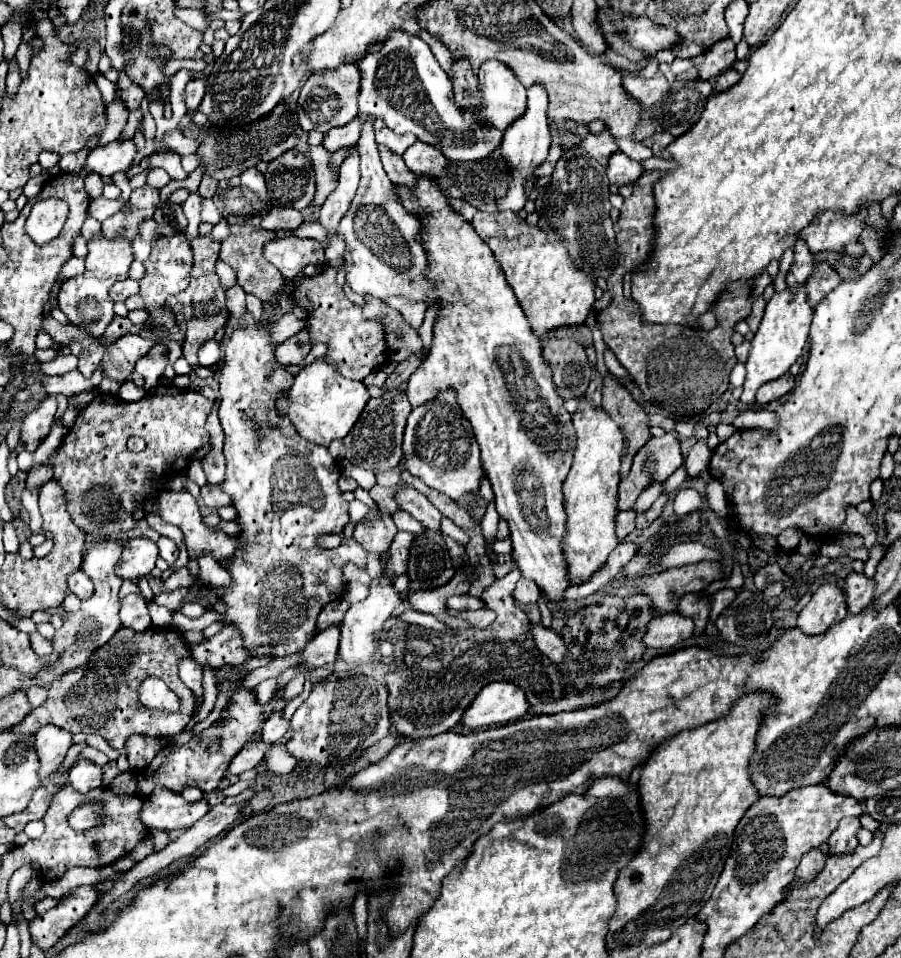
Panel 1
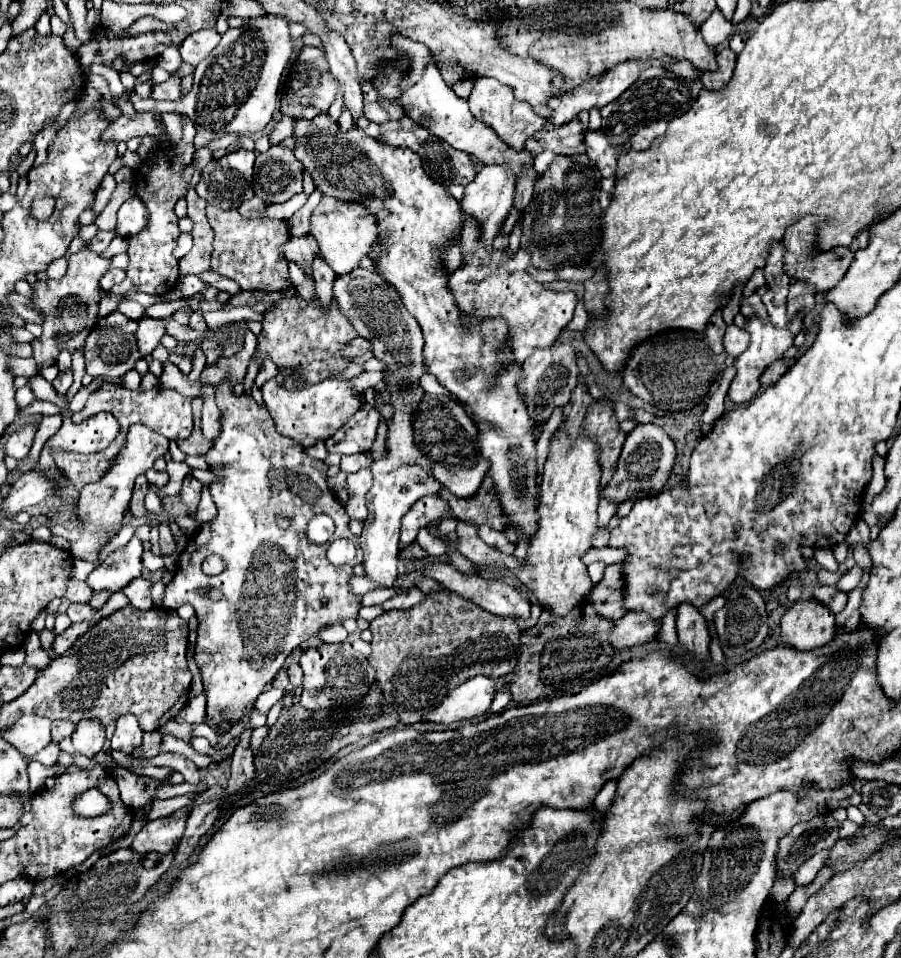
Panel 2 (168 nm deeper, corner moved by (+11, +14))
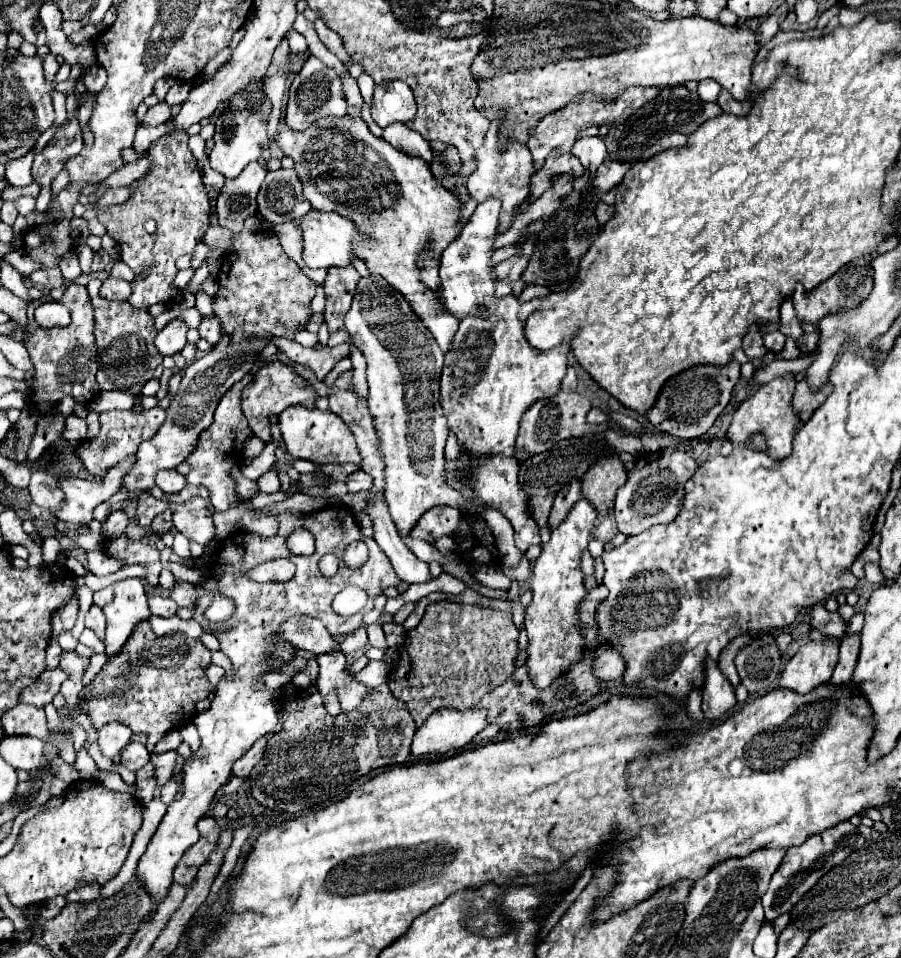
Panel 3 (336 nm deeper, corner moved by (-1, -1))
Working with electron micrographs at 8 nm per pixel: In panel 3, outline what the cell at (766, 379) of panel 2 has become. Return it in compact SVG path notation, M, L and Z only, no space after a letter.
M807 378L799 380L795 394L793 394L793 402L791 402L795 416L801 422L809 420L809 416L821 406L821 402L825 400L825 396L829 396L829 392L831 392L831 384L825 384L819 392L813 392L811 386L807 384Z

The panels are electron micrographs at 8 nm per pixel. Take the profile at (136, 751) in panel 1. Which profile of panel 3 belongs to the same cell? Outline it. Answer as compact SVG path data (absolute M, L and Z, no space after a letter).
M127 744L121 752L121 764L129 770L139 770L149 762L149 752L143 744Z

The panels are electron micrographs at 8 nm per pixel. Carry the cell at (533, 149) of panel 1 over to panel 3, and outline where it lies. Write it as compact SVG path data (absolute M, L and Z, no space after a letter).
M487 198L481 202L475 210L475 214L469 218L465 228L459 232L455 242L451 242L445 252L441 254L441 264L439 264L439 278L441 278L441 288L443 288L443 298L445 306L449 312L457 316L465 314L477 314L483 298L495 292L495 278L491 276L493 266L493 242L497 236L497 226L499 226L499 210L497 210L497 200Z

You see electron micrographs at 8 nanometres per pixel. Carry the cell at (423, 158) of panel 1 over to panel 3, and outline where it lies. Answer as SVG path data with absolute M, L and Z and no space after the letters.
M389 124L389 128L383 130L383 140L409 156L427 158L427 160L433 158L429 142L421 138L417 132L413 132L411 128L407 128L405 124Z

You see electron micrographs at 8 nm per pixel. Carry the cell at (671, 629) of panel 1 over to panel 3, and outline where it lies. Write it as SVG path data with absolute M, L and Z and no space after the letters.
M601 644L595 650L595 676L599 680L609 682L609 680L621 678L625 672L625 666L627 664L625 664L623 654L611 644Z

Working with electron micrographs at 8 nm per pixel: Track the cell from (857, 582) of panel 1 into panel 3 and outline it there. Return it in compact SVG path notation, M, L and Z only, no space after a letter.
M817 604L811 610L811 626L817 628L825 636L841 638L843 632L847 632L849 624L837 612L829 612L823 604Z

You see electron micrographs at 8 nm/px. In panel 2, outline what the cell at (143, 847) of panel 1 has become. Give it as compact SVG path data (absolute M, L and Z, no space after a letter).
M183 807L183 809L175 811L173 815L149 821L137 833L137 837L133 841L133 851L141 853L141 855L151 853L151 851L157 851L157 853L173 851L183 837L189 813L191 813L191 809Z

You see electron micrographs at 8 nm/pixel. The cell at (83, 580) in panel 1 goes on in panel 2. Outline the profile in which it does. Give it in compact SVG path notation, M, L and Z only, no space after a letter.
M69 579L67 583L67 593L65 597L69 599L69 603L89 603L91 601L91 589L87 587L85 581L77 581L77 579Z

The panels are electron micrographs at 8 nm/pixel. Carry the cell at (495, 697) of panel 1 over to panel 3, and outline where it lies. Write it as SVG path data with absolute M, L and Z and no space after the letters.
M471 706L465 710L455 710L455 708L441 708L433 712L425 720L425 724L415 732L415 740L411 744L411 752L415 756L445 756L451 750L461 750L467 744L473 742L473 738L487 726L487 708Z

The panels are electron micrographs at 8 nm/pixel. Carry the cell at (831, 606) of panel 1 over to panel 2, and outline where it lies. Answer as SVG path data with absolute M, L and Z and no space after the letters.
M807 599L797 601L781 617L779 645L797 651L813 651L825 647L835 633L835 615L821 603Z

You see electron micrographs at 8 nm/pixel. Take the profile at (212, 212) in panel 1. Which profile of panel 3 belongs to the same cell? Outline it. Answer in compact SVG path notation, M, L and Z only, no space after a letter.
M241 230L239 234L233 234L231 238L233 242L233 252L229 252L225 256L225 262L221 266L221 272L217 276L217 282L219 282L219 292L215 296L215 304L213 304L213 310L215 314L219 316L221 320L221 326L223 326L223 332L231 336L231 344L229 344L229 350L227 352L209 352L205 354L203 358L191 362L185 372L183 372L183 380L181 380L181 386L179 386L179 392L175 394L175 398L171 400L171 406L167 408L167 420L163 422L163 426L159 428L159 432L147 440L147 442L141 442L139 450L137 450L137 462L131 466L131 470L123 476L123 482L121 482L121 490L125 488L129 498L125 502L119 502L121 508L125 508L127 504L133 504L137 502L139 494L141 492L147 492L151 488L155 488L155 476L159 470L171 470L171 468L177 468L177 464L181 464L191 452L193 452L193 446L197 444L199 440L199 434L201 430L205 430L211 422L213 422L213 412L221 400L221 396L239 380L243 378L251 368L253 368L253 362L255 362L255 356L263 346L267 346L265 338L267 336L285 336L285 338L291 338L293 332L301 330L301 326L309 320L311 312L309 312L309 304L311 304L311 298L315 296L315 288L317 284L313 280L309 280L301 270L299 266L295 264L295 260L291 260L283 246L279 244L279 238L277 234L271 234L271 232L249 232L249 230Z

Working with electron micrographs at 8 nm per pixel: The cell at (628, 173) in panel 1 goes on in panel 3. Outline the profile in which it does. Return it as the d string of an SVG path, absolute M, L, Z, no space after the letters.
M593 136L593 138L581 138L575 142L573 150L571 150L579 162L583 164L583 168L589 172L591 180L595 178L597 174L597 168L601 166L601 162L607 158L607 150L605 150L605 144L599 136Z

